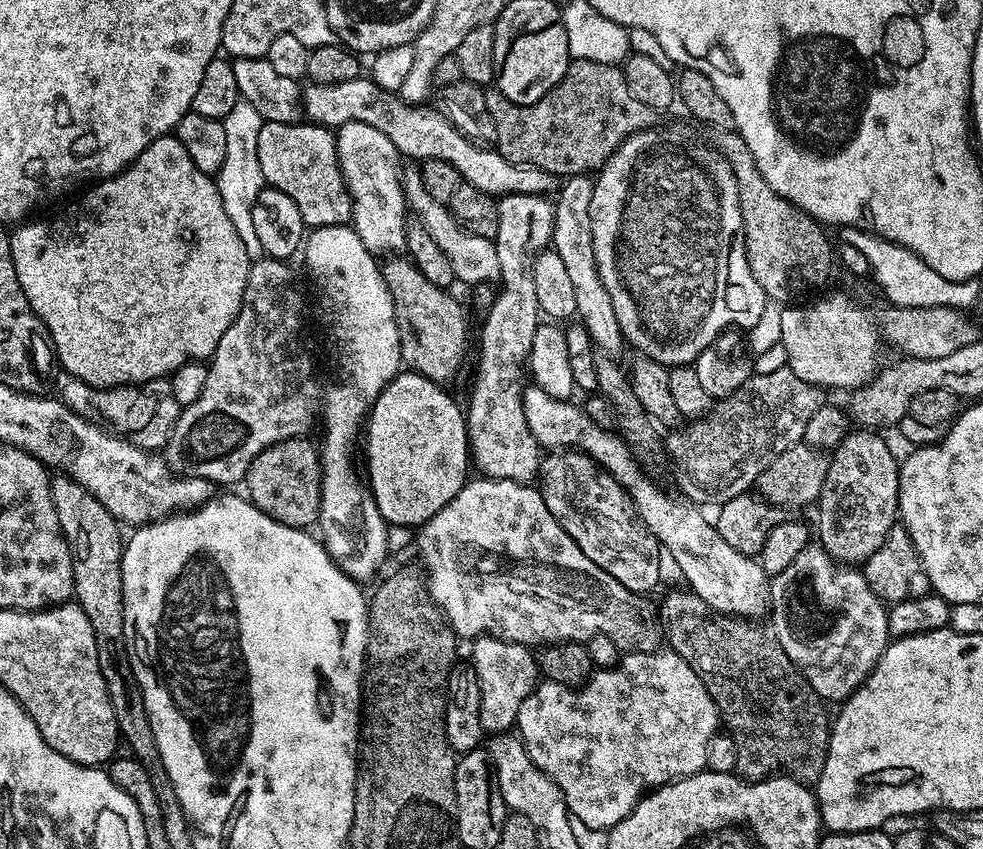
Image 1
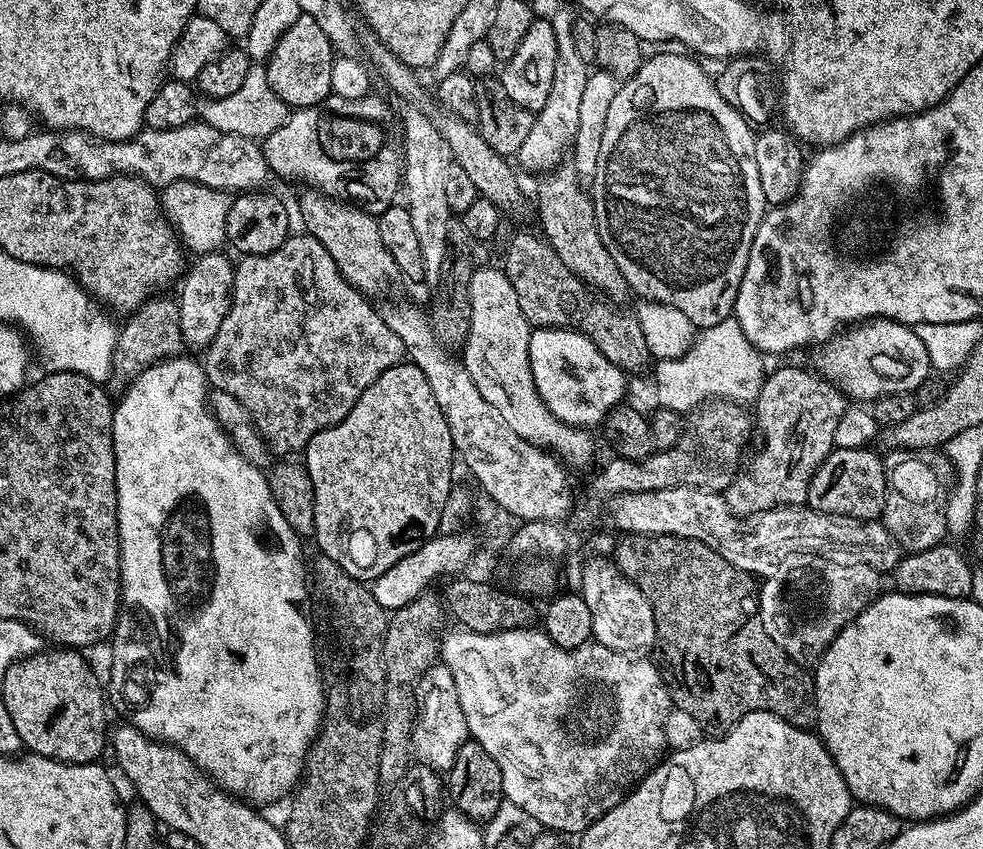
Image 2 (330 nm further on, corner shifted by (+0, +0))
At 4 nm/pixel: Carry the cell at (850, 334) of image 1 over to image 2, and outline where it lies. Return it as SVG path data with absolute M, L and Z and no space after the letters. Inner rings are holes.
M877 318L861 323L847 332L850 333L846 336L839 335L819 349L820 357L817 358L815 367L819 375L825 380L831 380L853 401L871 402L886 394L913 393L917 387L929 379L927 376L930 376L932 372L932 363L926 354L926 346L922 346L922 338L918 338L918 334L909 325L900 324L897 320Z

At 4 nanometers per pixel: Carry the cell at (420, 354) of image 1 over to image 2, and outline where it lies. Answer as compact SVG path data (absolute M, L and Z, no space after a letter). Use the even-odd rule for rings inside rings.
M311 186L303 189L296 208L300 211L300 220L304 223L303 231L314 237L334 258L340 273L349 284L359 288L365 294L380 292L388 284L388 276L400 276L398 266L384 246L378 234L378 219L373 213L346 200L337 200L335 196L323 195L318 188Z

